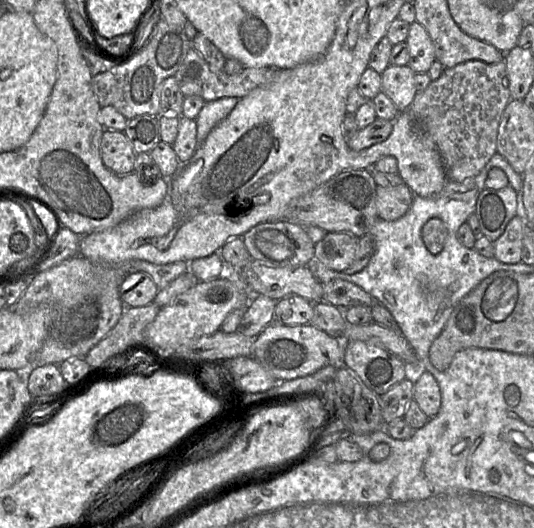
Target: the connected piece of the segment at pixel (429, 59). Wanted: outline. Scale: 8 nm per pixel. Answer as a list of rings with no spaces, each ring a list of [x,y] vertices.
[[[416,20],[409,25],[406,43],[409,52],[407,65],[415,73],[427,73],[436,60],[435,47],[426,29]]]

